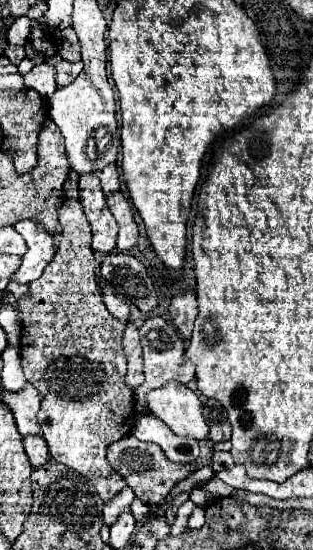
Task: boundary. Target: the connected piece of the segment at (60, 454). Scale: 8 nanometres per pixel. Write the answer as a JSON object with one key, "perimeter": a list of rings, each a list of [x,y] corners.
{"perimeter":[[[67,198],[63,202],[59,210],[59,222],[63,230],[61,230],[61,240],[57,244],[55,258],[43,270],[39,280],[29,282],[29,298],[19,300],[19,310],[23,316],[23,332],[21,332],[21,342],[19,342],[23,372],[25,372],[25,378],[41,394],[39,426],[49,446],[49,456],[65,464],[67,468],[79,472],[83,478],[91,480],[101,500],[109,502],[127,484],[107,464],[105,448],[111,442],[127,436],[135,424],[133,390],[125,382],[127,360],[125,360],[123,346],[121,346],[121,338],[123,338],[127,322],[111,316],[103,304],[103,298],[95,280],[91,228],[83,214],[81,204],[75,198]]]}

